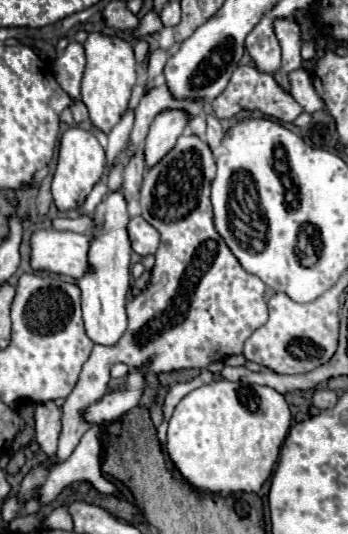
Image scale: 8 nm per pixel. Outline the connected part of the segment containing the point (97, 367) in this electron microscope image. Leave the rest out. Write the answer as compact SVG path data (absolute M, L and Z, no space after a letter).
M189 132L177 140L175 148L157 166L153 166L153 170L145 172L139 200L141 216L161 232L161 244L155 252L157 260L151 270L151 280L145 290L141 290L141 294L127 302L129 326L121 342L117 342L117 346L95 346L89 360L83 364L75 388L65 398L61 418L63 430L59 434L59 446L55 452L57 464L63 464L71 456L85 430L93 426L83 420L83 410L85 406L97 402L101 394L105 394L105 386L109 384L109 368L115 362L125 362L129 368L133 368L141 366L141 362L145 362L149 354L157 354L157 362L153 362L153 374L183 368L203 370L213 362L225 360L233 354L241 354L245 340L267 322L267 302L263 298L265 284L257 276L243 270L237 258L233 258L233 252L225 246L225 242L221 242L221 236L213 230L213 212L209 206L209 186L213 182L213 174L215 158L211 154L211 148Z

